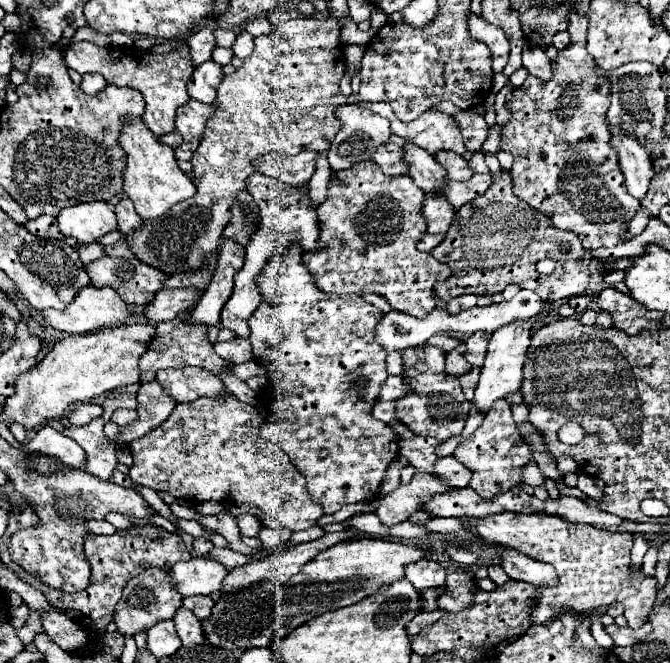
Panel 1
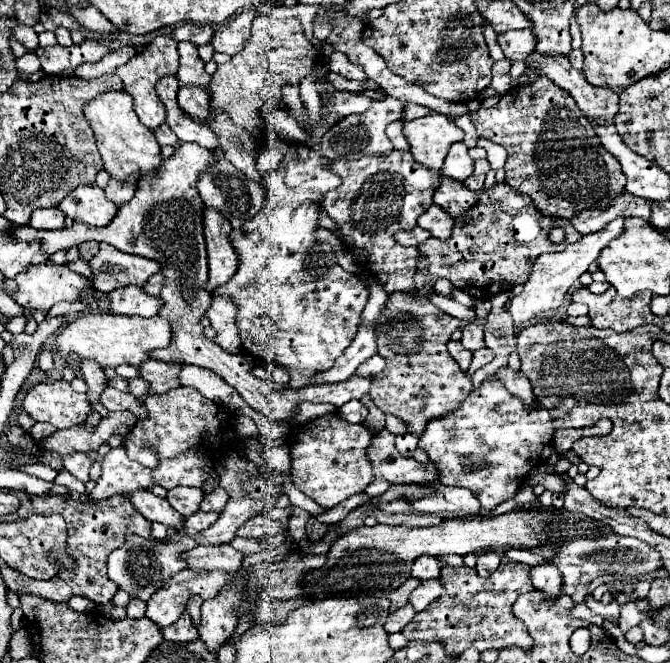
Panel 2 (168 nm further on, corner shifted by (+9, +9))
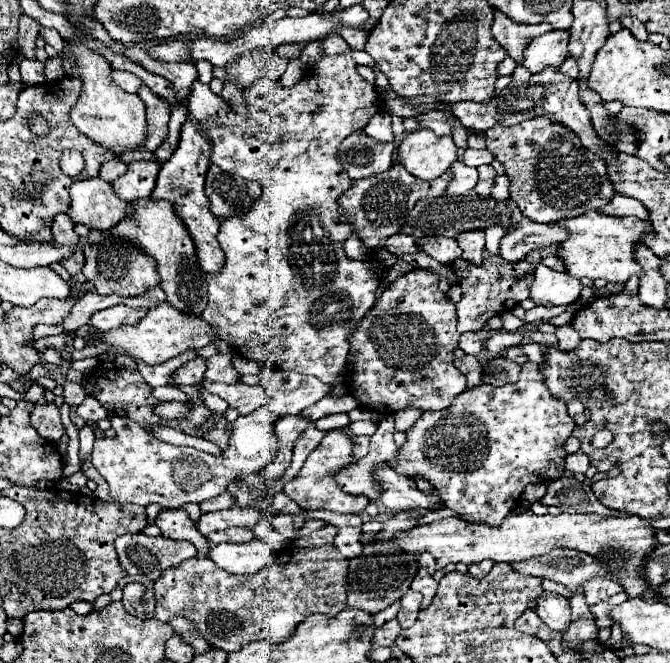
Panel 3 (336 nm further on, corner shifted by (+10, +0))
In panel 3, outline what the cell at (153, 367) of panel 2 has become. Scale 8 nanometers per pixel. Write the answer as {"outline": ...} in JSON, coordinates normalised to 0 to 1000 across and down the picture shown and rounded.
{"outline":[[[290,540],[284,546],[278,546],[275,552],[269,552],[260,564],[257,564],[257,579],[260,585],[269,582],[293,582],[307,561],[307,540]]]}

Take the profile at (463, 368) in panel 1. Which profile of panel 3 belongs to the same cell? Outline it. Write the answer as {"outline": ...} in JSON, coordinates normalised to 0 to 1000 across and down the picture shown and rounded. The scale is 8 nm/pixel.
{"outline":[[[710,537],[681,540],[681,543],[678,543],[678,552],[699,570],[699,585],[716,579],[716,561],[719,561],[719,552],[716,552],[716,546],[713,546]]]}

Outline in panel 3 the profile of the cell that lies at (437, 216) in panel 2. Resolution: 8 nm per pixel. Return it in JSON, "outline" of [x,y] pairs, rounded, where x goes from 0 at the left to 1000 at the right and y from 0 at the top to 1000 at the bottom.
{"outline":[[[633,356],[633,359],[621,362],[621,368],[630,374],[630,380],[636,380],[639,386],[645,386],[648,392],[654,392],[660,398],[672,398],[678,389],[687,386],[687,371],[681,368],[678,359]]]}

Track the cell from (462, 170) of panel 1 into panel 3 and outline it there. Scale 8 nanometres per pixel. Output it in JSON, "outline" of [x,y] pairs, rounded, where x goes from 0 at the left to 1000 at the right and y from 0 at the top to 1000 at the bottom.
{"outline":[[[681,241],[672,250],[672,259],[675,259],[675,271],[669,275],[669,284],[666,284],[666,290],[672,296],[699,293],[710,281],[710,271],[713,271],[713,256],[710,253],[701,253],[693,244]]]}

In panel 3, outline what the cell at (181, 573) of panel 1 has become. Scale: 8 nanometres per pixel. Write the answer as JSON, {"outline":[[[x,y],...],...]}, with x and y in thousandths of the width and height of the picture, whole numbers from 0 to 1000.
{"outline":[[[388,814],[370,821],[322,821],[310,842],[349,866],[379,866],[406,848],[409,833]]]}

